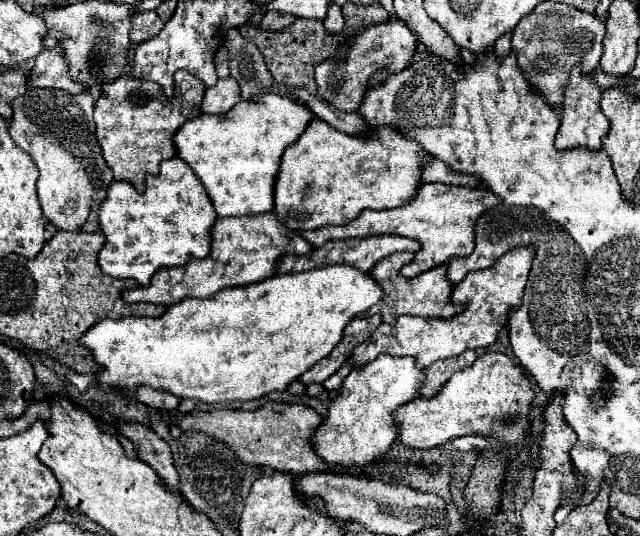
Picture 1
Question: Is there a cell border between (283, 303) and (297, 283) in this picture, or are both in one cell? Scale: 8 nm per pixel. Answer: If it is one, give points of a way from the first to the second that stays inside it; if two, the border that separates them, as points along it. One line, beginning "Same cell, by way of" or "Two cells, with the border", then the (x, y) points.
Same cell, by way of (291, 294)

